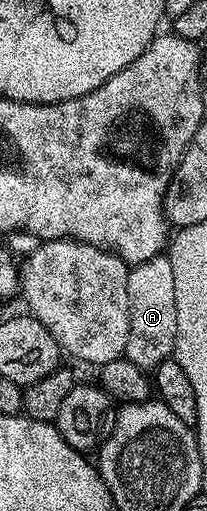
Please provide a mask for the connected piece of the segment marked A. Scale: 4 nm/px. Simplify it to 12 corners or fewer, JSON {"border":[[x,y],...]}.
{"border":[[166,254],[127,273],[125,357],[172,358],[177,293]]}

